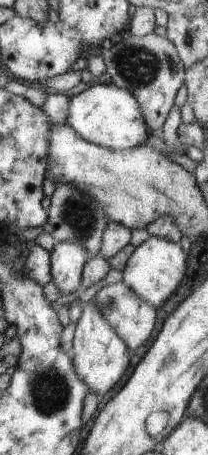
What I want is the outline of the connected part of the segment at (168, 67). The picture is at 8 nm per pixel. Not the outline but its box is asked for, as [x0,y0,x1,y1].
[100,33,184,134]

